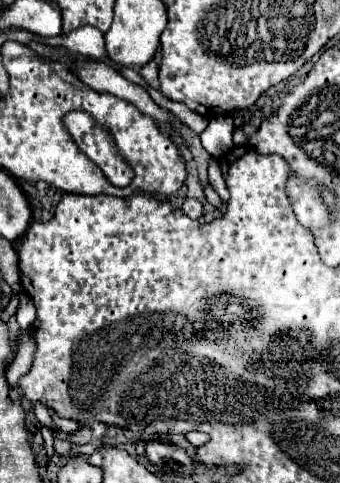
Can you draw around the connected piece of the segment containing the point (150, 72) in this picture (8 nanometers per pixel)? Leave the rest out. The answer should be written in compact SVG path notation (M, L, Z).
M152 58L150 62L146 62L144 66L140 66L140 68L138 68L138 74L148 82L150 88L160 90L160 82L158 82L158 64L156 64L154 58Z

